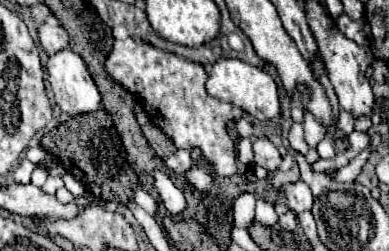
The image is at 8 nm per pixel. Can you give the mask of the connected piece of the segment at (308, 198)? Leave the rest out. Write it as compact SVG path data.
M290 183L286 185L284 191L276 191L276 203L286 203L292 211L302 213L312 209L312 193L308 185L300 183Z

